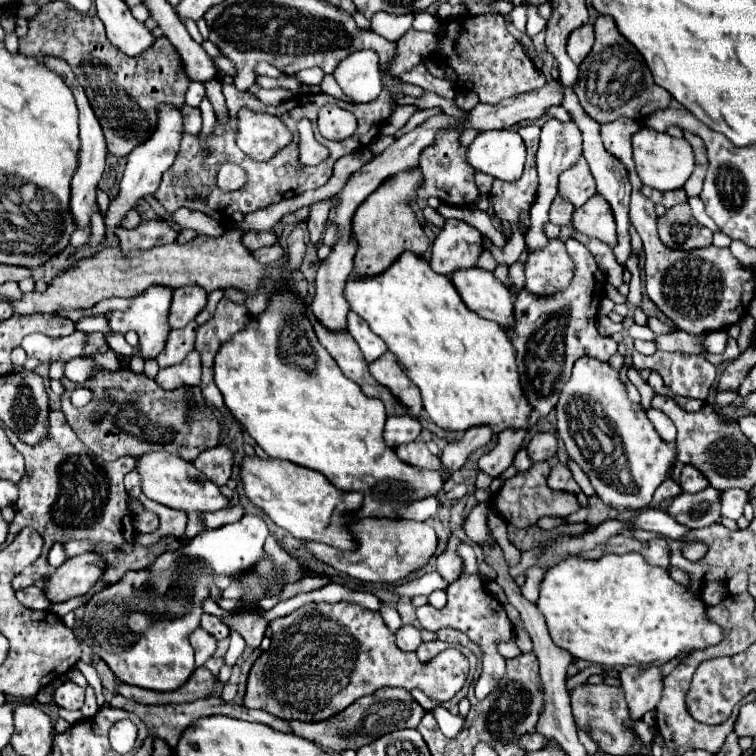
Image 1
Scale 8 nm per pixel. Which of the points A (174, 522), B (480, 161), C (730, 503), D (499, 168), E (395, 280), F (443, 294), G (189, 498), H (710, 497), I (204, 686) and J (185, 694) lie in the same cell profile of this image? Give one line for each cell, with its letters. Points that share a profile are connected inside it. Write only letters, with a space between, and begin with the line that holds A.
A
B D
C
E F
G
H
I J

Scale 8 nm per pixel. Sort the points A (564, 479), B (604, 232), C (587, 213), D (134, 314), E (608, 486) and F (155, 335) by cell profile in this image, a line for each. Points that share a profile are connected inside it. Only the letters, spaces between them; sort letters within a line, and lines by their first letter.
A
B C
D F
E

